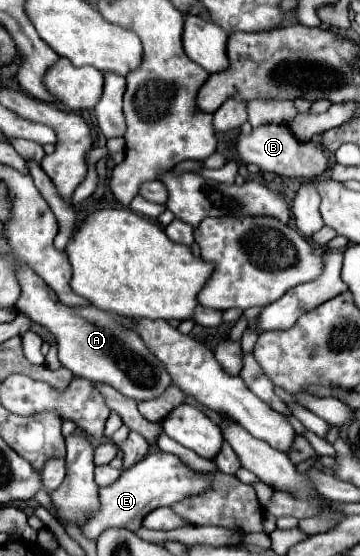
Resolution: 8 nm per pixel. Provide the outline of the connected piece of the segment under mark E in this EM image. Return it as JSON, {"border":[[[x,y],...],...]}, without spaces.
{"border":[[[153,449],[141,463],[137,463],[133,469],[127,469],[121,473],[121,477],[109,485],[99,489],[99,511],[83,525],[83,535],[89,539],[97,539],[105,529],[109,527],[123,527],[129,531],[135,531],[141,527],[141,521],[147,513],[159,507],[171,507],[177,501],[183,501],[191,495],[201,495],[207,489],[211,489],[213,473],[199,473],[185,465],[177,455],[163,453],[159,449]]]}

